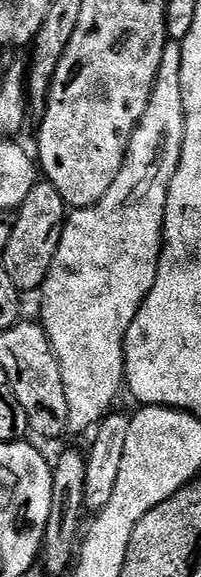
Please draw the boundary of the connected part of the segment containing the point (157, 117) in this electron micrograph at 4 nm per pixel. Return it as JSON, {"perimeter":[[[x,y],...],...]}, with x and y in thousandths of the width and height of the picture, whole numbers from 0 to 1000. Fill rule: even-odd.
{"perimeter":[[[841,75],[826,76],[821,87],[811,88],[811,102],[791,102],[791,130],[771,130],[771,144],[761,146],[761,156],[751,158],[751,172],[731,179],[731,192],[711,192],[701,210],[672,220],[672,227],[652,234],[652,248],[642,250],[642,260],[622,270],[622,281],[612,289],[592,296],[592,303],[572,303],[572,317],[552,317],[552,331],[532,331],[532,338],[512,338],[512,345],[493,345],[493,352],[473,352],[453,359],[428,362],[368,362],[323,378],[323,392],[313,393],[313,407],[294,414],[294,435],[274,435],[274,451],[254,456],[254,470],[234,477],[219,494],[194,503],[194,513],[204,513],[204,549],[194,548],[194,562],[234,574],[234,581],[254,588],[254,601],[274,608],[274,615],[294,622],[294,643],[313,643],[313,679],[333,685],[333,705],[343,707],[343,740],[338,749],[358,750],[423,750],[438,752],[448,745],[502,735],[502,730],[522,723],[522,718],[547,714],[567,707],[562,693],[597,685],[602,674],[612,681],[612,669],[622,667],[622,582],[632,574],[652,567],[652,560],[672,553],[672,546],[692,539],[692,532],[711,532],[711,525],[731,518],[731,511],[751,504],[751,497],[771,497],[771,477],[791,470],[791,449],[801,447],[801,426],[811,423],[811,412],[821,407],[821,360],[831,359],[831,338],[841,336],[841,319],[851,310],[871,303],[871,296],[891,289],[891,276],[900,274],[900,263],[910,262],[910,241],[920,239],[920,194],[910,192],[910,137],[900,135],[900,125],[910,123],[910,95],[900,94],[896,76]]]}

